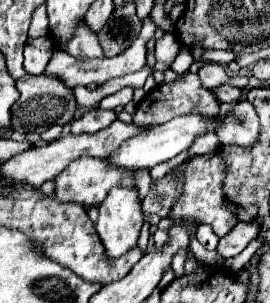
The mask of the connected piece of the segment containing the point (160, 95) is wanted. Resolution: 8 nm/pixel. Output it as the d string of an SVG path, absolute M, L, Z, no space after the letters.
M185 72L181 76L177 76L173 82L167 84L159 84L157 88L153 88L151 92L147 92L143 96L143 100L137 104L137 112L133 116L135 124L145 124L145 126L155 126L155 124L163 124L165 118L175 118L175 116L183 116L189 112L201 112L203 116L215 116L219 114L219 100L211 90L205 90L197 78L197 74L193 72Z

